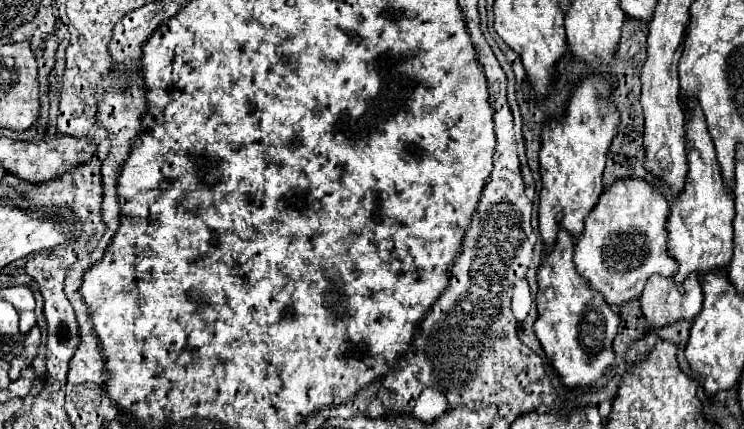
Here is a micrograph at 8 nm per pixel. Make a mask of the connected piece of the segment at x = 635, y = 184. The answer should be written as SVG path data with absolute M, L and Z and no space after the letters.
M628 178L628 182L616 182L612 190L604 190L600 202L592 214L588 214L584 234L574 246L574 264L578 274L586 278L612 308L640 298L650 276L674 276L676 262L672 262L666 252L668 212L668 202L660 192L642 180Z

